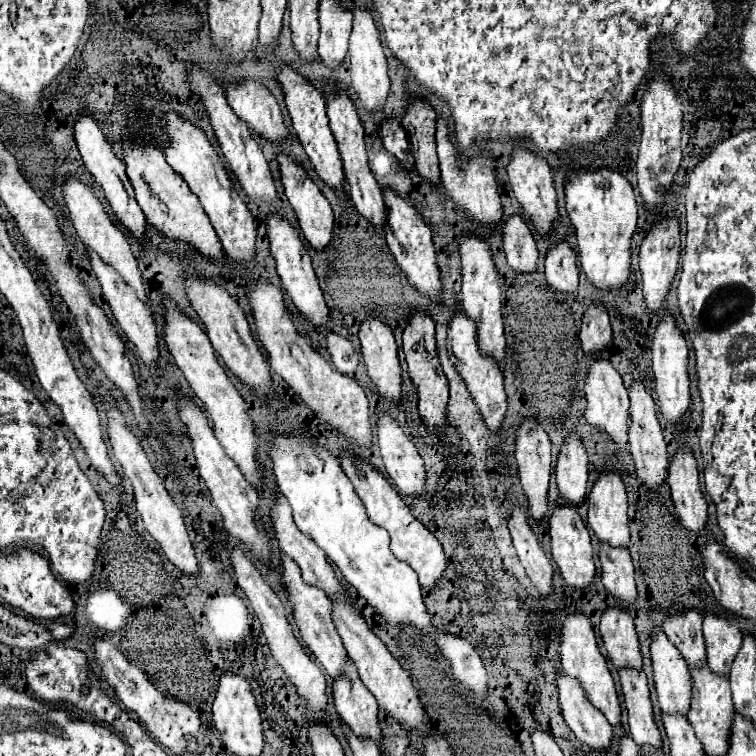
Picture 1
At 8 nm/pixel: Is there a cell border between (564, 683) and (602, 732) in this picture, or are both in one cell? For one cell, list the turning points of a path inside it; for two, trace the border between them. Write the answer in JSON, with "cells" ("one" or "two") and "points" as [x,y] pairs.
{"cells":"one","points":[[581,706]]}

